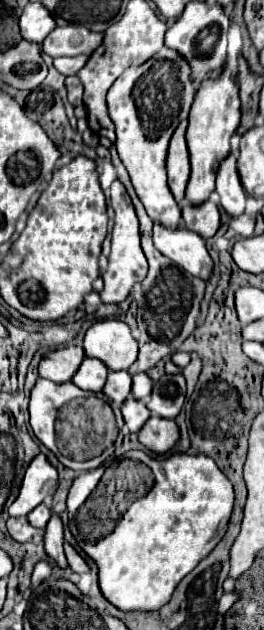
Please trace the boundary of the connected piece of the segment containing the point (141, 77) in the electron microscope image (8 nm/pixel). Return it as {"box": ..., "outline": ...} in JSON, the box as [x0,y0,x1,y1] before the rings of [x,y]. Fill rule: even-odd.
{"box":[108,47,194,227],"outline":[[[162,47],[146,63],[128,67],[108,91],[108,111],[116,125],[116,149],[130,173],[130,179],[148,215],[166,227],[182,227],[180,205],[170,195],[166,183],[166,149],[180,119],[188,117],[194,101],[194,81],[186,59],[168,47]]]}

